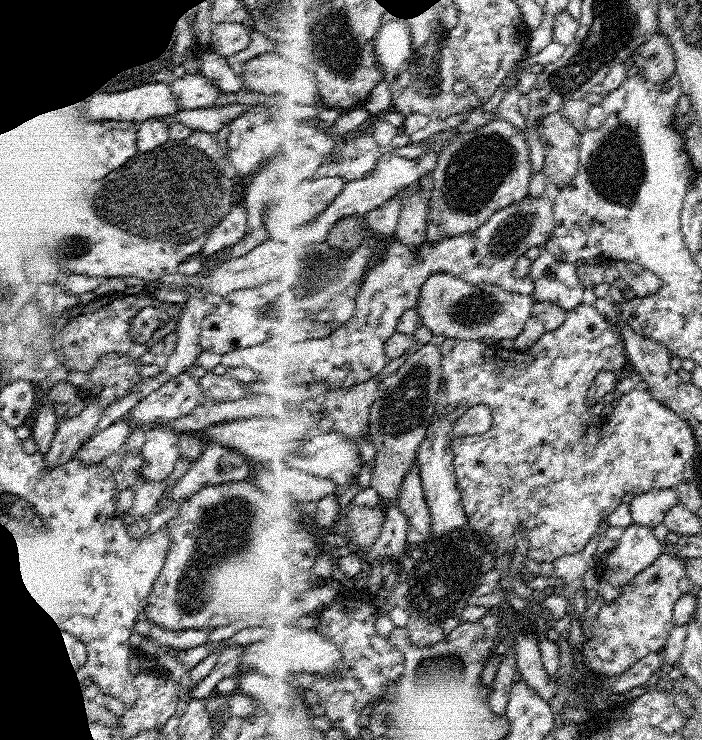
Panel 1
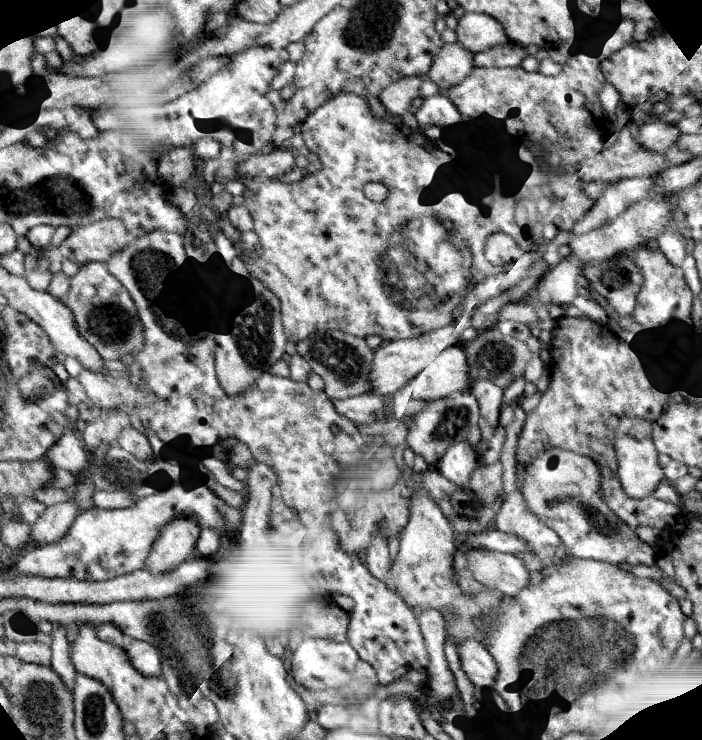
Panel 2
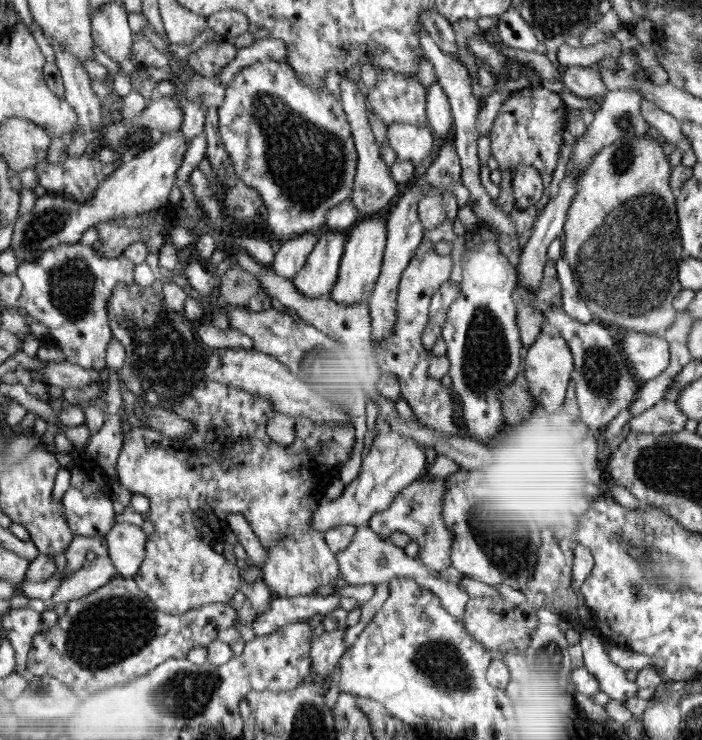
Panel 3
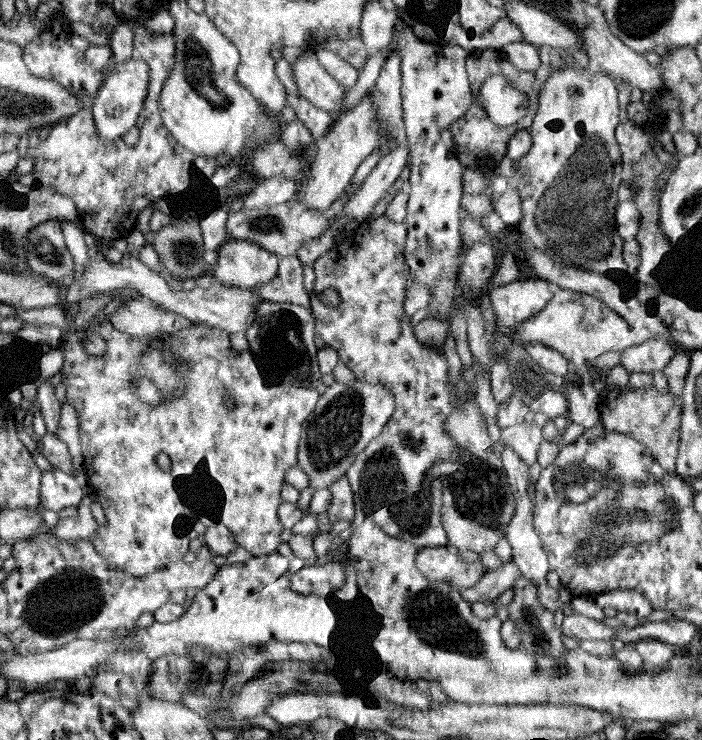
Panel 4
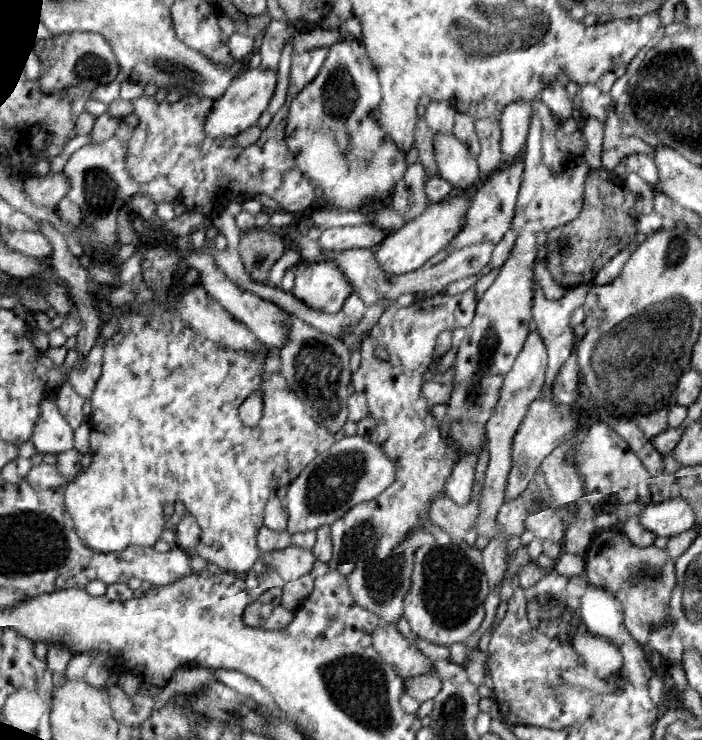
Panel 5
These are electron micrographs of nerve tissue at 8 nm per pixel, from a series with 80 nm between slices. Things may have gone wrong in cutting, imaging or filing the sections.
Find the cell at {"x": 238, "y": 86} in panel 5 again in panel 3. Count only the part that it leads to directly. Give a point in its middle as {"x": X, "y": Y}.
{"x": 139, "y": 186}

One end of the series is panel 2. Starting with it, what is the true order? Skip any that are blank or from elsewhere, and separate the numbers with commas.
2, 4, 5, 1, 3

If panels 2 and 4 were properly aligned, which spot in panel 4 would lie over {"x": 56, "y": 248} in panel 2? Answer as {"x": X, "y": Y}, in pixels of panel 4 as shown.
{"x": 478, "y": 586}

